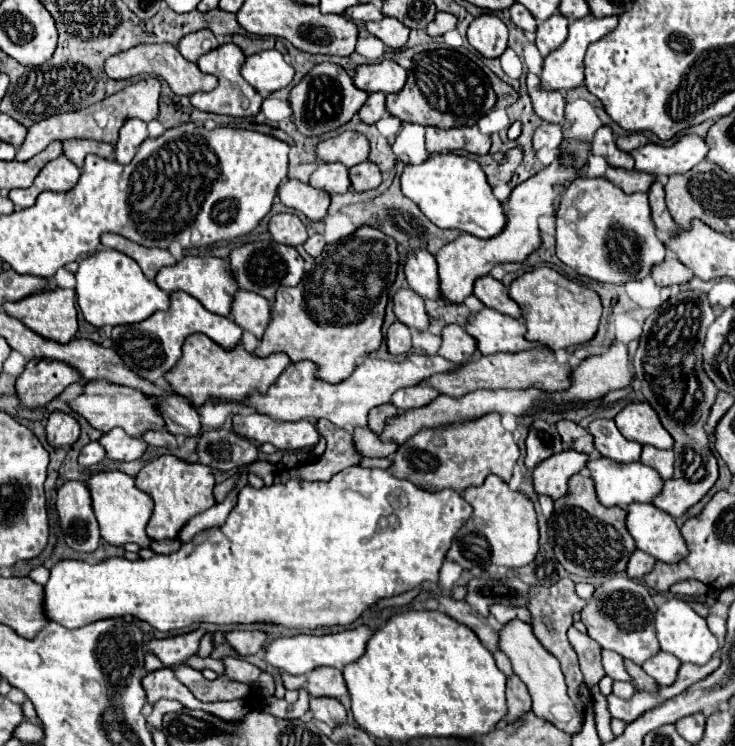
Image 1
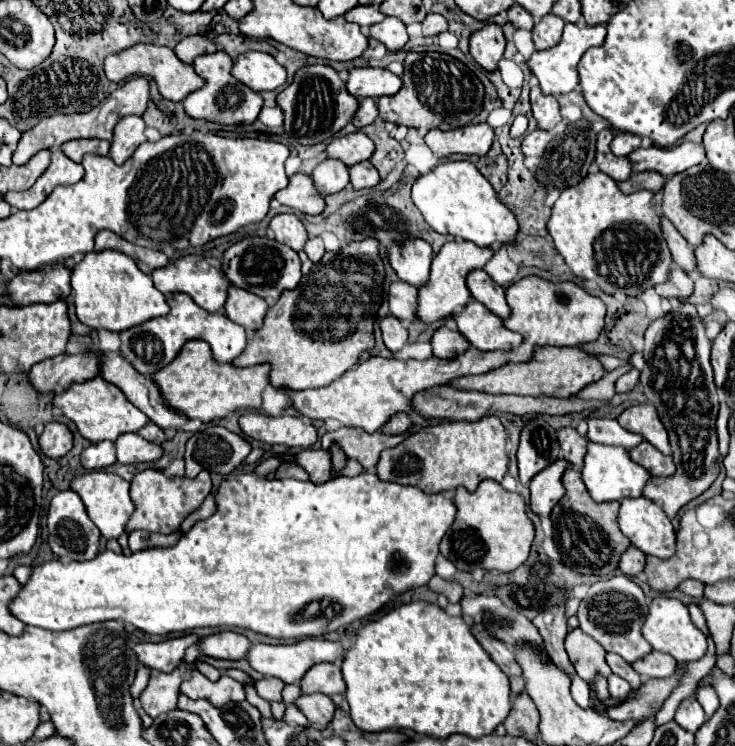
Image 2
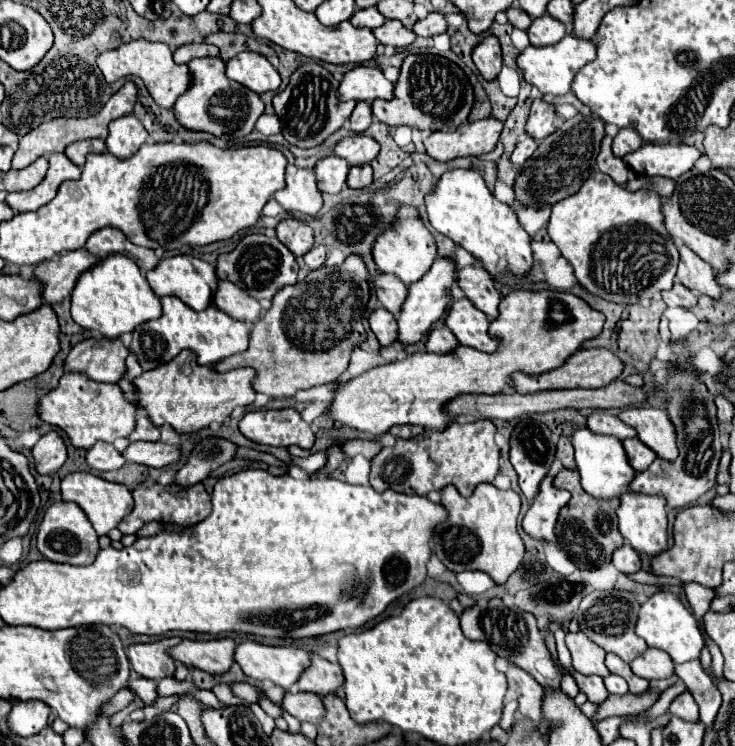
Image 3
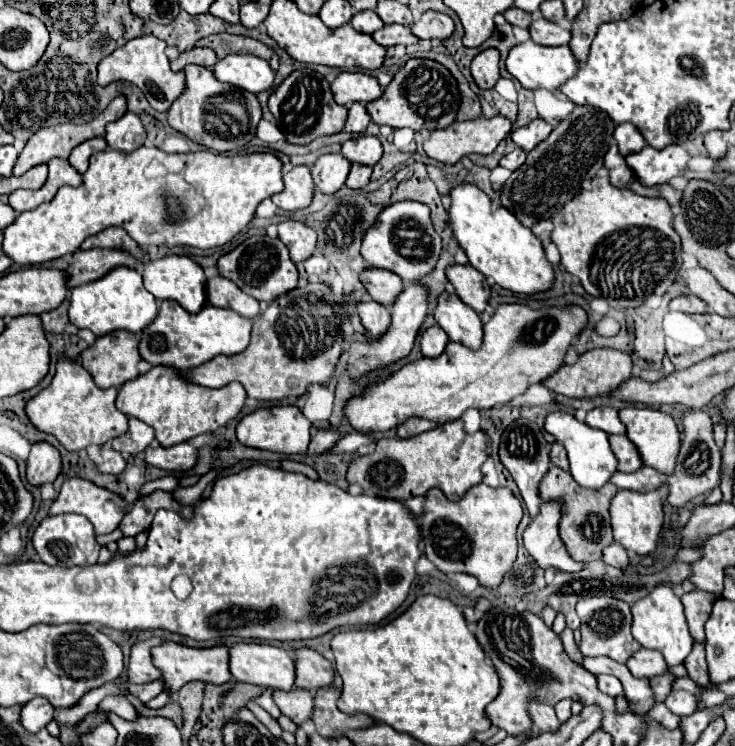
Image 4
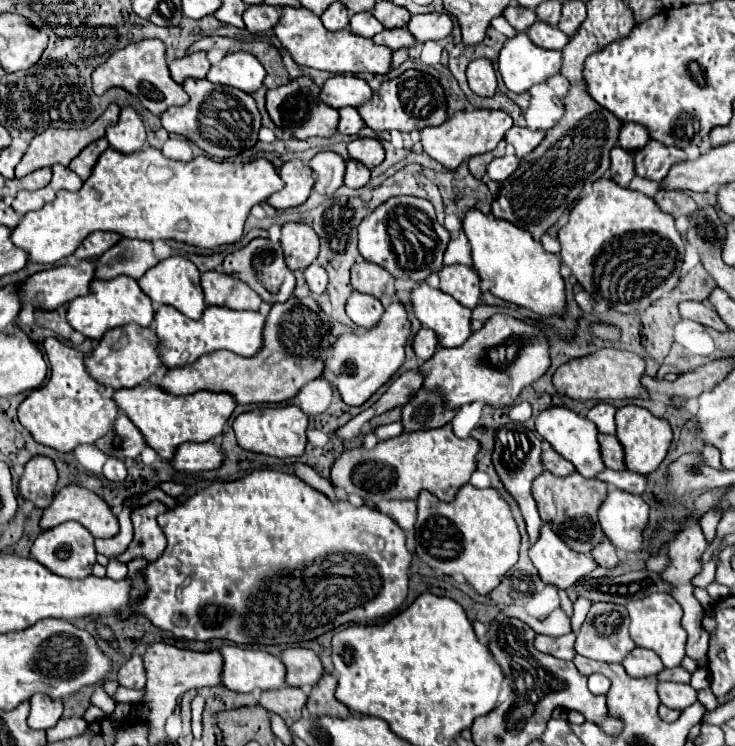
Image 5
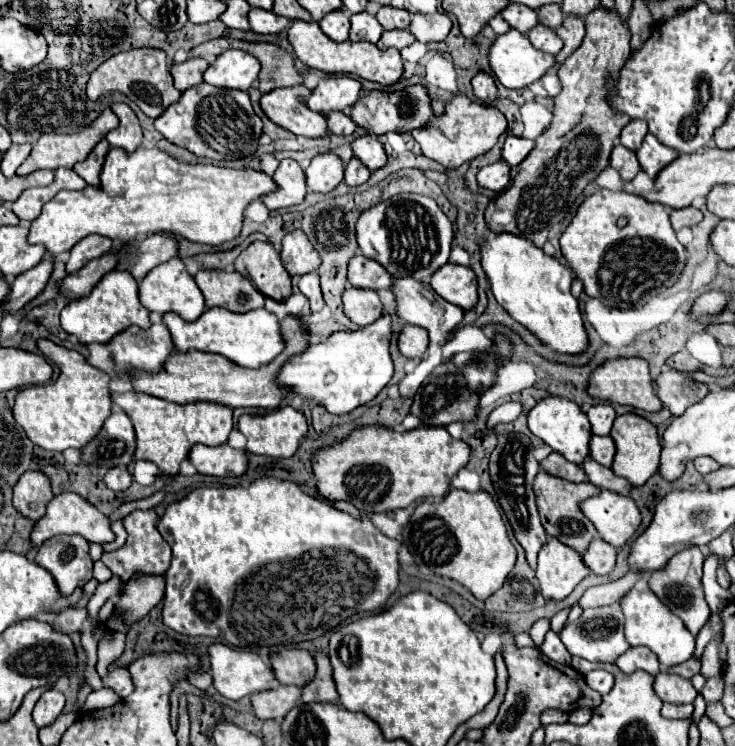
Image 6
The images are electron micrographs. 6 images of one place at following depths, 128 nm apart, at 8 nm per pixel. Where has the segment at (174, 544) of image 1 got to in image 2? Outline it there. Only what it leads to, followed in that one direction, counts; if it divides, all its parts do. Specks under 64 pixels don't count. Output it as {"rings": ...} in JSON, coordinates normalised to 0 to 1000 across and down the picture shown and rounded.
{"rings":[[[177,713],[174,718],[174,732],[180,740],[196,737],[196,735],[210,735],[210,732],[234,732],[248,716],[207,716],[207,713]]]}

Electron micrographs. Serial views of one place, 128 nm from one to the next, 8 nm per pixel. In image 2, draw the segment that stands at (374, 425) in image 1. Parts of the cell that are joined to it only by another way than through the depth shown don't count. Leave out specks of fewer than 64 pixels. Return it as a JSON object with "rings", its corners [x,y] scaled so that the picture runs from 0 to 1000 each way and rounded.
{"rings":[[[533,558],[533,563],[528,563],[528,568],[520,574],[522,582],[552,582],[558,574],[563,571],[563,563],[558,558]]]}

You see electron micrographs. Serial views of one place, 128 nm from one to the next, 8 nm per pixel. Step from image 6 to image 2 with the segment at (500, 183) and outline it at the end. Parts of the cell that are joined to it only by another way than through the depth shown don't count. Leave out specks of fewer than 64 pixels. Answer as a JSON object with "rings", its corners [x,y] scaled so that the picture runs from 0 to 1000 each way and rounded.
{"rings":[[[727,174],[721,177],[718,182],[713,182],[710,188],[710,206],[713,209],[727,209],[727,212],[735,212],[740,198],[746,196],[746,188],[751,188],[748,177],[735,177],[735,174]]]}

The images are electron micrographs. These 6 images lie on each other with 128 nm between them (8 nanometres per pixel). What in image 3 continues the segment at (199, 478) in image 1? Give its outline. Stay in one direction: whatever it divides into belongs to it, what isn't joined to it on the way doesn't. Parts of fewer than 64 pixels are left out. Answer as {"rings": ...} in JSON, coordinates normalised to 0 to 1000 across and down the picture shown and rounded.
{"rings":[[[210,649],[204,654],[193,654],[188,651],[182,660],[182,684],[161,702],[161,710],[166,716],[185,716],[199,700],[239,700],[242,705],[264,705],[269,702],[272,697],[278,697],[288,681],[286,676],[286,665],[283,660],[278,657],[275,649],[264,649],[264,651],[256,651],[256,654],[245,654],[245,651],[218,651],[218,649]]]}

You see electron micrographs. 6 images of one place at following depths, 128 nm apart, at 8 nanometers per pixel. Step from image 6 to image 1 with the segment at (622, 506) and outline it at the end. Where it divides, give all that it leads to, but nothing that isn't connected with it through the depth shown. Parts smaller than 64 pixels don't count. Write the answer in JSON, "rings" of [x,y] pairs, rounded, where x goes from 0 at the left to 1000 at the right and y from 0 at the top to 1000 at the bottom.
{"rings":[[[865,673],[852,681],[852,708],[865,724],[865,732],[898,753],[925,753],[933,745],[931,721],[903,684],[887,673]]]}

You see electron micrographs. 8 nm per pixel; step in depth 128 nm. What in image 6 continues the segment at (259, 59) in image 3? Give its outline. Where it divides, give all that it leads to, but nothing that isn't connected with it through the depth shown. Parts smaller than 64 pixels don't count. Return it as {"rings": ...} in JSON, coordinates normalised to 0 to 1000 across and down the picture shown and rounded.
{"rings":[[[310,67],[302,70],[288,88],[283,88],[278,97],[278,110],[297,118],[337,121],[351,107],[351,97],[354,83],[346,75],[327,67]]]}

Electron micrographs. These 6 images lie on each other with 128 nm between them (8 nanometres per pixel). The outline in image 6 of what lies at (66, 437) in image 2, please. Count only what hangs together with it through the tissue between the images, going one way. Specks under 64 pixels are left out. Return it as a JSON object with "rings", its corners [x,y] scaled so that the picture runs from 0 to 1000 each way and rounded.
{"rings":[[[35,633],[19,651],[19,681],[41,697],[54,697],[63,689],[65,673],[73,668],[68,643],[57,633]]]}

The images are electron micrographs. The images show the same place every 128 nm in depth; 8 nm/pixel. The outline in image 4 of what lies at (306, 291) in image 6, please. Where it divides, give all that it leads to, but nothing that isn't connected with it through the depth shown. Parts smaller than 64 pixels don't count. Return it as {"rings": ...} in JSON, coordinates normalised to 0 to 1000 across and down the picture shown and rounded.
{"rings":[[[424,343],[424,346],[419,346],[414,351],[414,359],[416,359],[419,367],[438,367],[438,365],[444,365],[449,359],[449,354],[446,354],[446,349],[441,343]]]}

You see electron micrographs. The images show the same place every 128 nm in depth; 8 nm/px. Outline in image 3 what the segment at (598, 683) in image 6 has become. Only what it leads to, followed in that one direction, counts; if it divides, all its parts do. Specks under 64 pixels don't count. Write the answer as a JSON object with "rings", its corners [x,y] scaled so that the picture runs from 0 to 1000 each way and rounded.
{"rings":[[[830,903],[822,909],[822,920],[830,930],[852,930],[854,928],[854,917],[849,909],[838,906],[838,903]]]}

